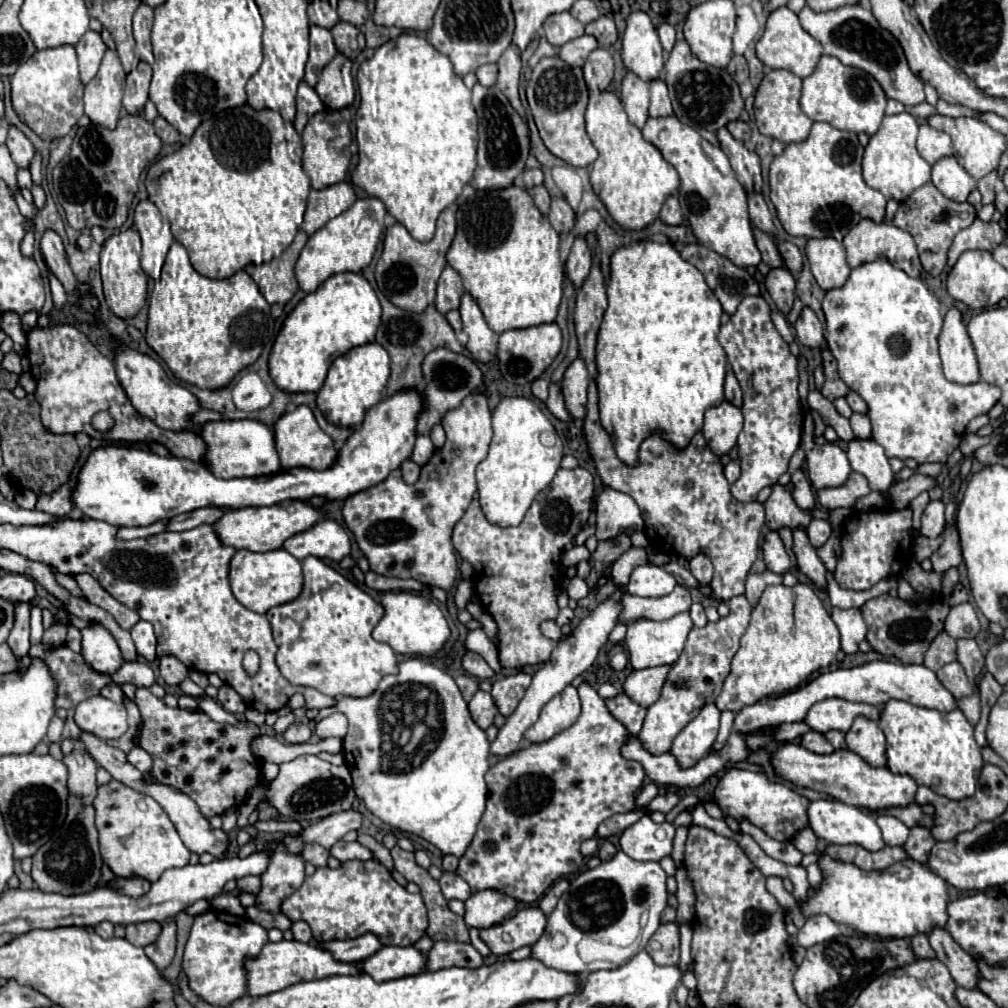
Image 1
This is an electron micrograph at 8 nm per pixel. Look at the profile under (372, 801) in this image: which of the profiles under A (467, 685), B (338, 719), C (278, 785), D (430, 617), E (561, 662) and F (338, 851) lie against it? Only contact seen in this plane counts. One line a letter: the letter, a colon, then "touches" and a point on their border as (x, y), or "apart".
A: touches (459, 690)
B: touches (332, 713)
C: touches (352, 782)
D: touches (418, 656)
E: touches (488, 751)
F: apart

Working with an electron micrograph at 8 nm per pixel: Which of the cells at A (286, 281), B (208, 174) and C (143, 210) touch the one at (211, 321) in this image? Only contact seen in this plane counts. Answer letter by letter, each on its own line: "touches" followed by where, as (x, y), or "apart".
A: touches (261, 293)
B: touches (197, 270)
C: touches (165, 258)

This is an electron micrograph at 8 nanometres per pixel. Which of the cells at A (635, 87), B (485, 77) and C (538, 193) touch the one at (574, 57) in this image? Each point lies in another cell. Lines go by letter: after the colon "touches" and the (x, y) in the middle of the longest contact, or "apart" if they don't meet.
A: apart
B: apart
C: apart

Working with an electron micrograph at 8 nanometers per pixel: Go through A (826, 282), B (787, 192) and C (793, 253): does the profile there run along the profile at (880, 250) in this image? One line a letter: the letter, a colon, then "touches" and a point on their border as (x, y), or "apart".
A: touches (845, 255)
B: touches (859, 221)
C: apart

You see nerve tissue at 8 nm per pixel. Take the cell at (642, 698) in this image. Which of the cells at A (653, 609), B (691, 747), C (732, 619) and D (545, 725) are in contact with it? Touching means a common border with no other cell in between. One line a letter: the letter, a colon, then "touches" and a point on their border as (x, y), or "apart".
A: apart
B: apart
C: touches (661, 688)
D: apart

